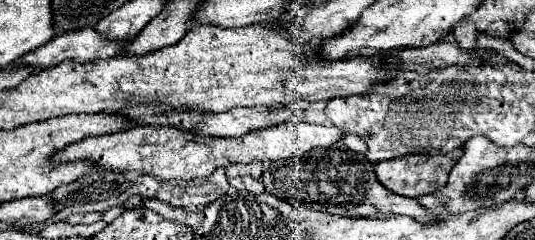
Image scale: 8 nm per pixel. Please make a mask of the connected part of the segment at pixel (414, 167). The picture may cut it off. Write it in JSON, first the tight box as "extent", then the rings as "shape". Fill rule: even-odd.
{"extent":[375,147,463,197],"shape":[[[457,147],[455,151],[445,153],[445,155],[421,155],[421,153],[404,155],[393,161],[379,161],[375,165],[375,173],[377,173],[377,179],[381,181],[381,185],[385,185],[389,191],[406,197],[421,197],[421,195],[429,195],[429,193],[441,189],[443,185],[447,185],[449,173],[451,173],[453,165],[459,161],[461,153],[463,153],[463,147]]]}

